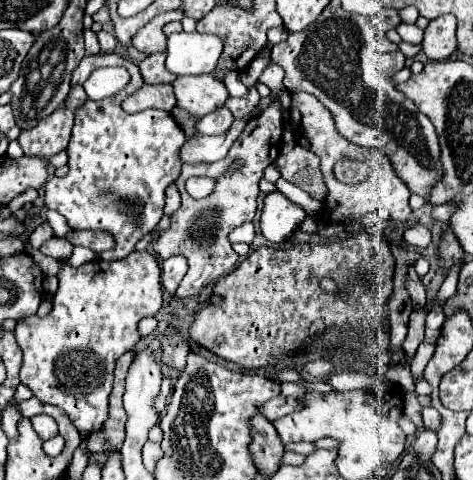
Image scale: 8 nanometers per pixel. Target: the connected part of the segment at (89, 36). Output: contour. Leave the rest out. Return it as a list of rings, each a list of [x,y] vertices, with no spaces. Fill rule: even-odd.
[[[85,30],[85,52],[87,54],[99,54],[101,52],[97,34],[93,30]]]

